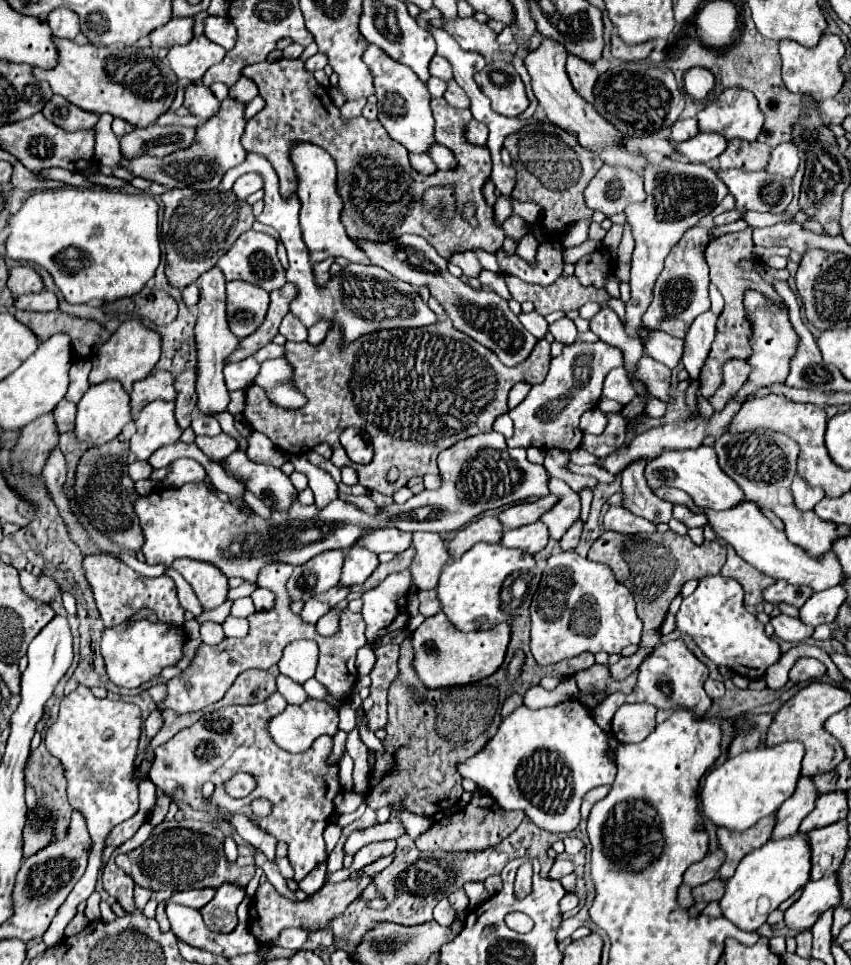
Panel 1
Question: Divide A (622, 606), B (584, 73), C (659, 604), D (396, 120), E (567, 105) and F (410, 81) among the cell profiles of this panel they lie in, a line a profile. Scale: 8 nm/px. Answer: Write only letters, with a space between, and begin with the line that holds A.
A
B
C
D F
E

